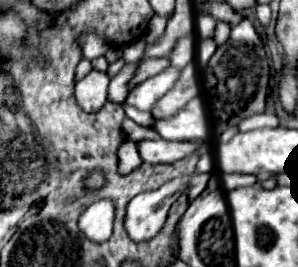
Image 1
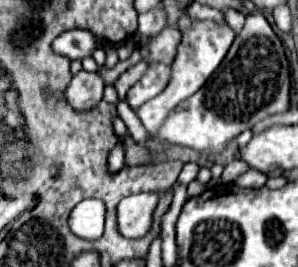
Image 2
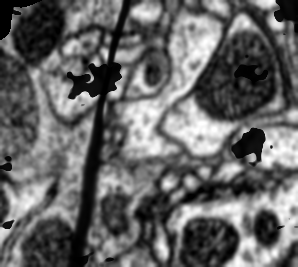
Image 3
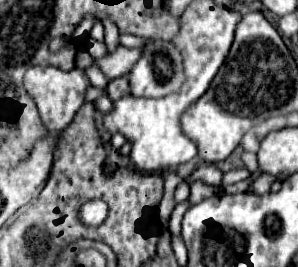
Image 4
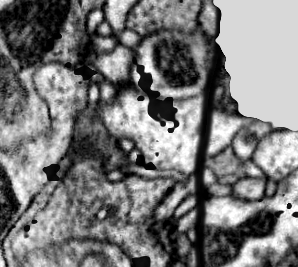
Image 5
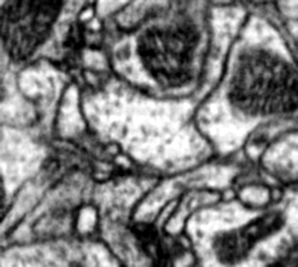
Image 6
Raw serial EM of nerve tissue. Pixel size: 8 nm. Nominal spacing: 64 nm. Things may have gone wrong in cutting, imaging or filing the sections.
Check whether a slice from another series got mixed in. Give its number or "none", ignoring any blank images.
none

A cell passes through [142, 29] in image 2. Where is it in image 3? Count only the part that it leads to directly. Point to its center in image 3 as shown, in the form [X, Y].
[148, 12]

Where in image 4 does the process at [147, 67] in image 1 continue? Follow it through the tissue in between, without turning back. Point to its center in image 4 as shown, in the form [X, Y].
[115, 90]

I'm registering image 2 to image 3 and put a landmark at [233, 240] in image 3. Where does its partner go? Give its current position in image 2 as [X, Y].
[242, 241]

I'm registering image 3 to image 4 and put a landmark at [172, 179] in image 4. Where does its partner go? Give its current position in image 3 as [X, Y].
[156, 177]

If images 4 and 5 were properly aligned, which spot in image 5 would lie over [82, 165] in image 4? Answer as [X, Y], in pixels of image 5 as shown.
[93, 166]

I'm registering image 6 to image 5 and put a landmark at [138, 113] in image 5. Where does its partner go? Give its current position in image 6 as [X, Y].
[129, 112]

